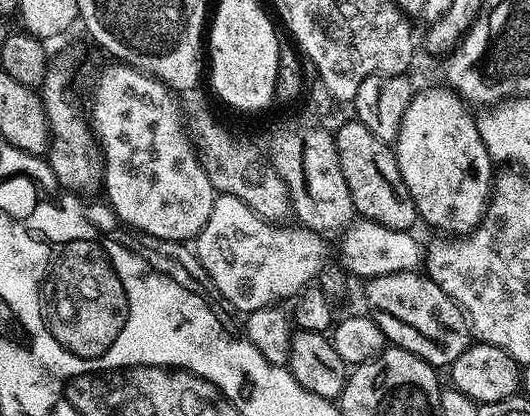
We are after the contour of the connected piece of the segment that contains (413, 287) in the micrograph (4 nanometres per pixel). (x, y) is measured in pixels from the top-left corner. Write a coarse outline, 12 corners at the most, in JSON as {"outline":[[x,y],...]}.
{"outline":[[421,271],[368,278],[372,308],[436,342],[453,364],[473,330]]}

